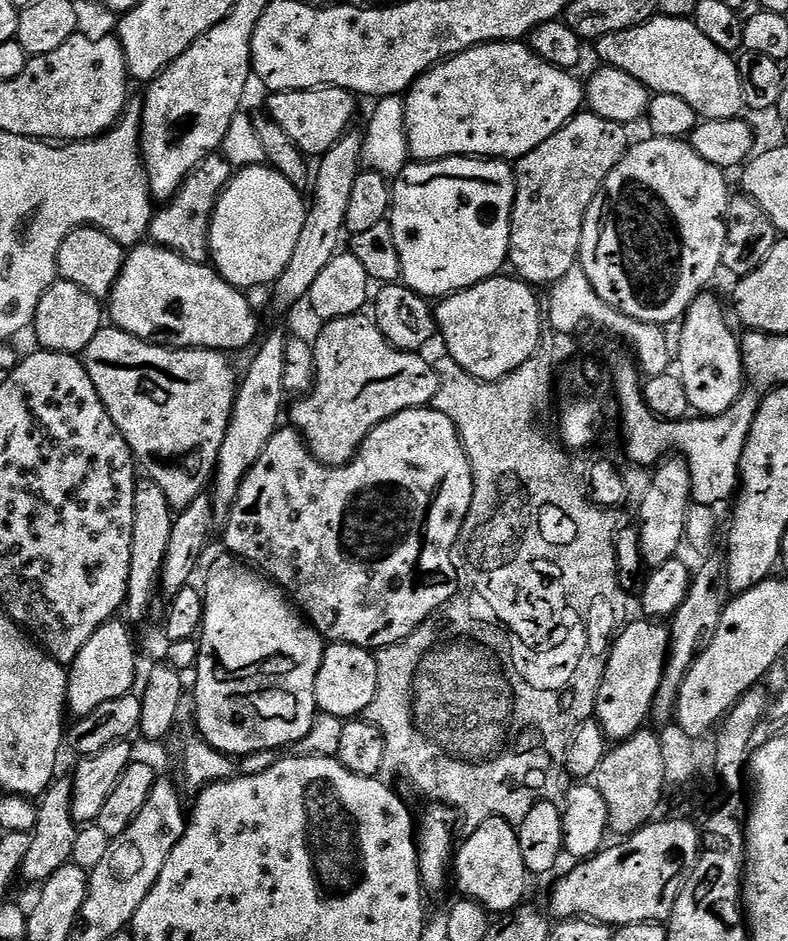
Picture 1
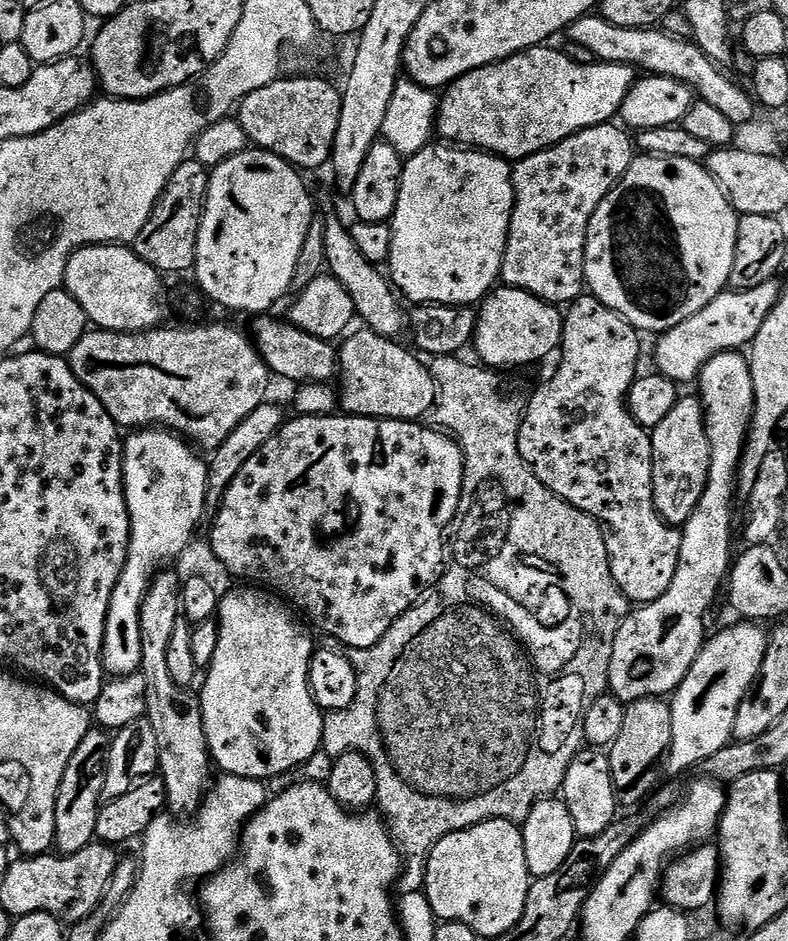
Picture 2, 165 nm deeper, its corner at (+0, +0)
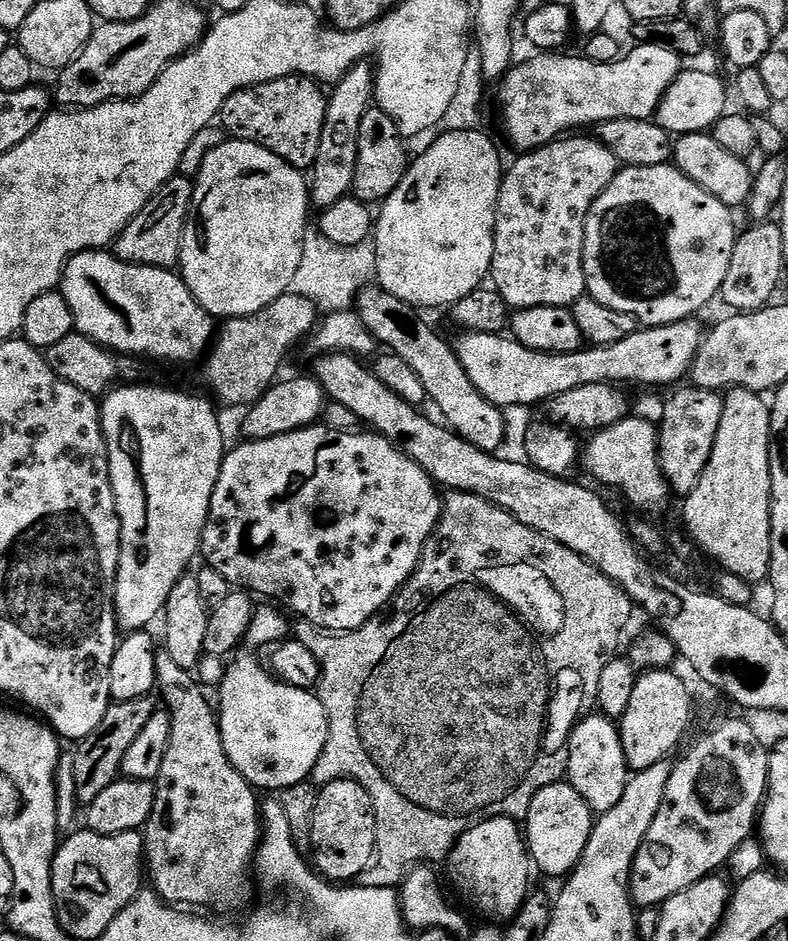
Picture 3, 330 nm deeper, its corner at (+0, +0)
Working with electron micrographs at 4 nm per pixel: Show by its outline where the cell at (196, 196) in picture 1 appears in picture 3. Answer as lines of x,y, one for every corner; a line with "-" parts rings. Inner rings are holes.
173,176
152,201
124,227
124,233
114,241
114,255
127,264
145,264
151,268
175,269
180,263
180,247
184,228
192,211
192,190
194,184
189,177

